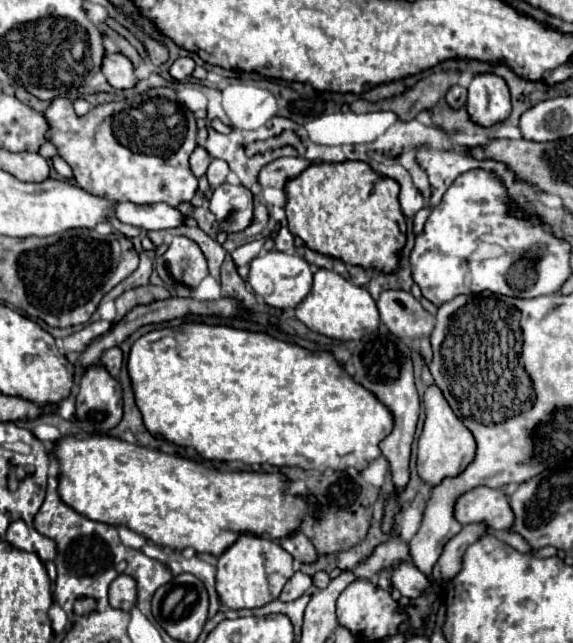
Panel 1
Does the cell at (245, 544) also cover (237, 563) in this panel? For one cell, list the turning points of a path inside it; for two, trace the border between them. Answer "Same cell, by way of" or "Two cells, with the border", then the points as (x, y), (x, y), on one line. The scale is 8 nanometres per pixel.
Same cell, by way of (235, 552)

